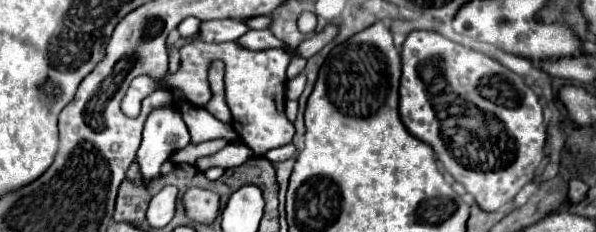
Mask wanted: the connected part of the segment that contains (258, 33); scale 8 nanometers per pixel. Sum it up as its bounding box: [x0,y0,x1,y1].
[240,29,292,52]

